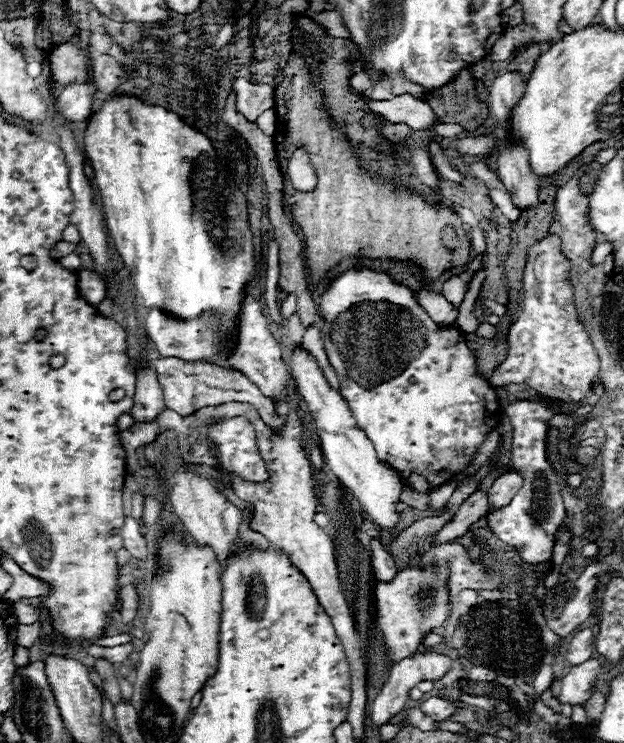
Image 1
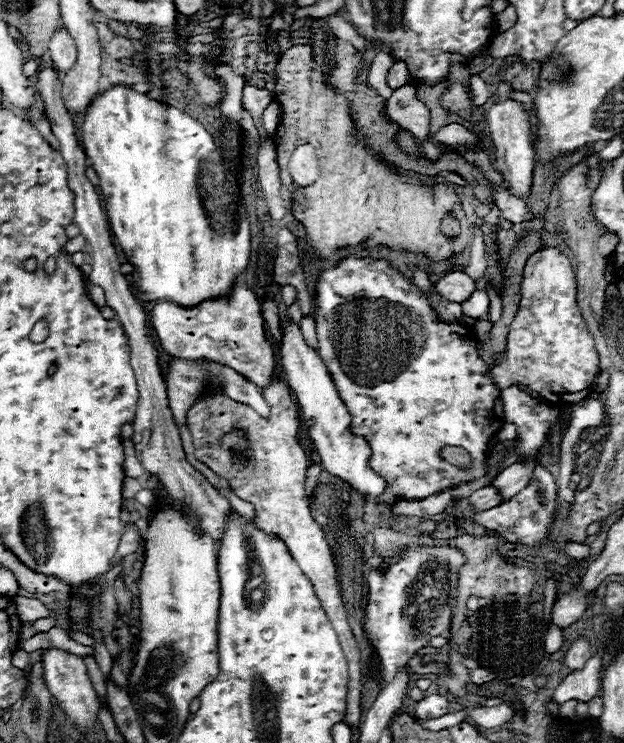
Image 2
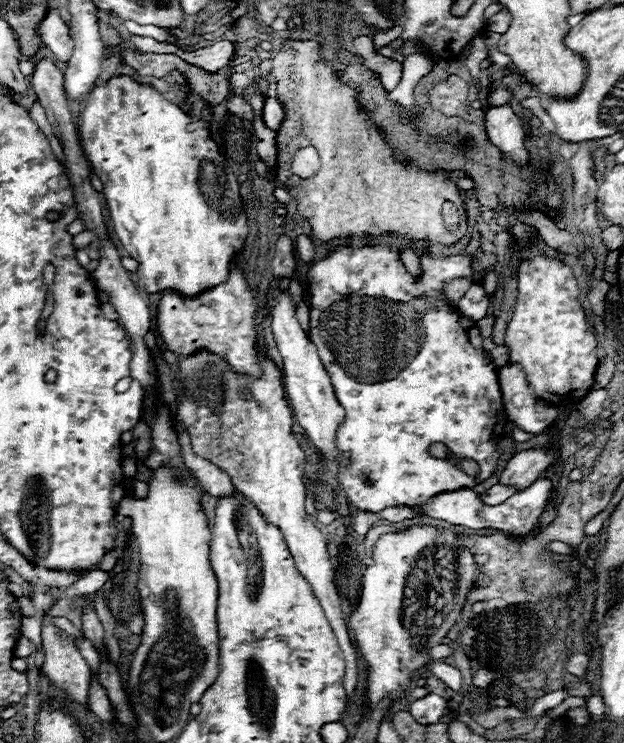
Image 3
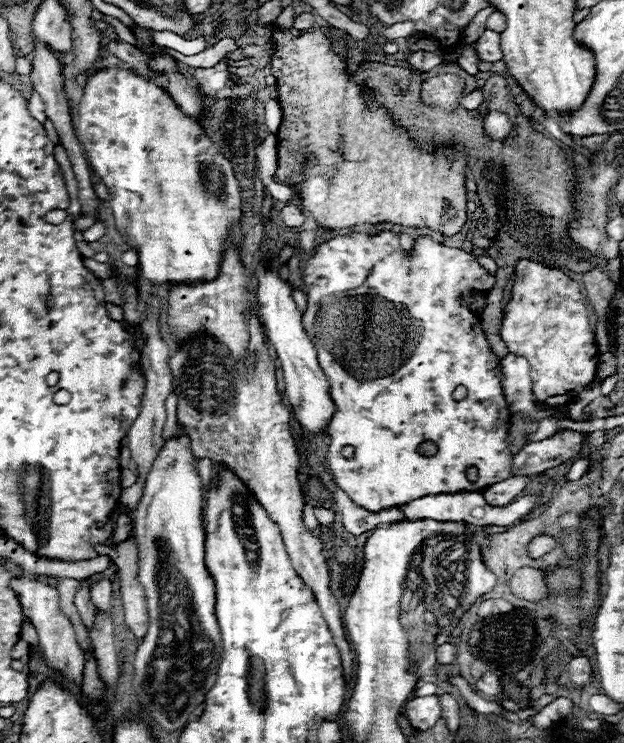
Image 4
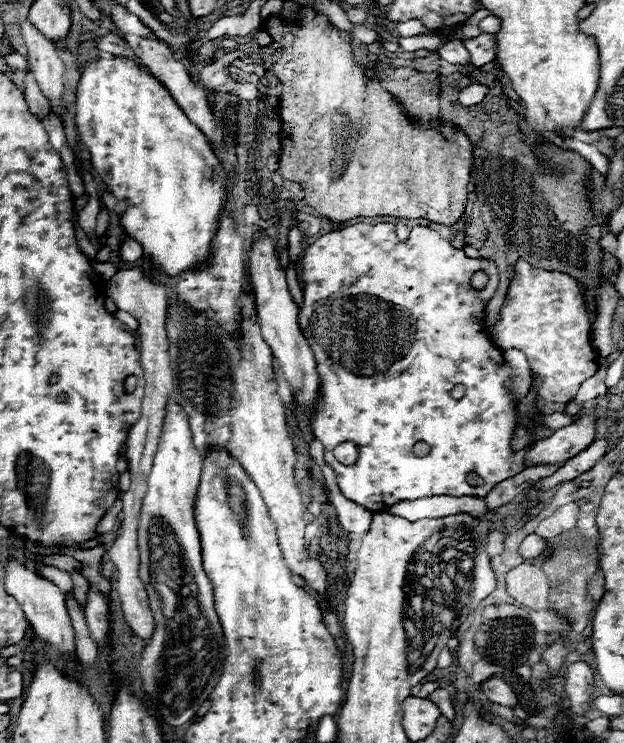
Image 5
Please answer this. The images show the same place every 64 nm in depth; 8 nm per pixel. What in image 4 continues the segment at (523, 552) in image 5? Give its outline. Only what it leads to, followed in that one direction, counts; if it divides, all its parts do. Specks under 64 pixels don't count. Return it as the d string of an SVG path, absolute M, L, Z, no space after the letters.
M538 536L536 540L532 540L532 544L528 546L528 554L532 556L532 558L540 558L540 556L544 556L546 552L550 552L550 550L554 550L556 548L556 540L554 538L550 538L550 536Z

